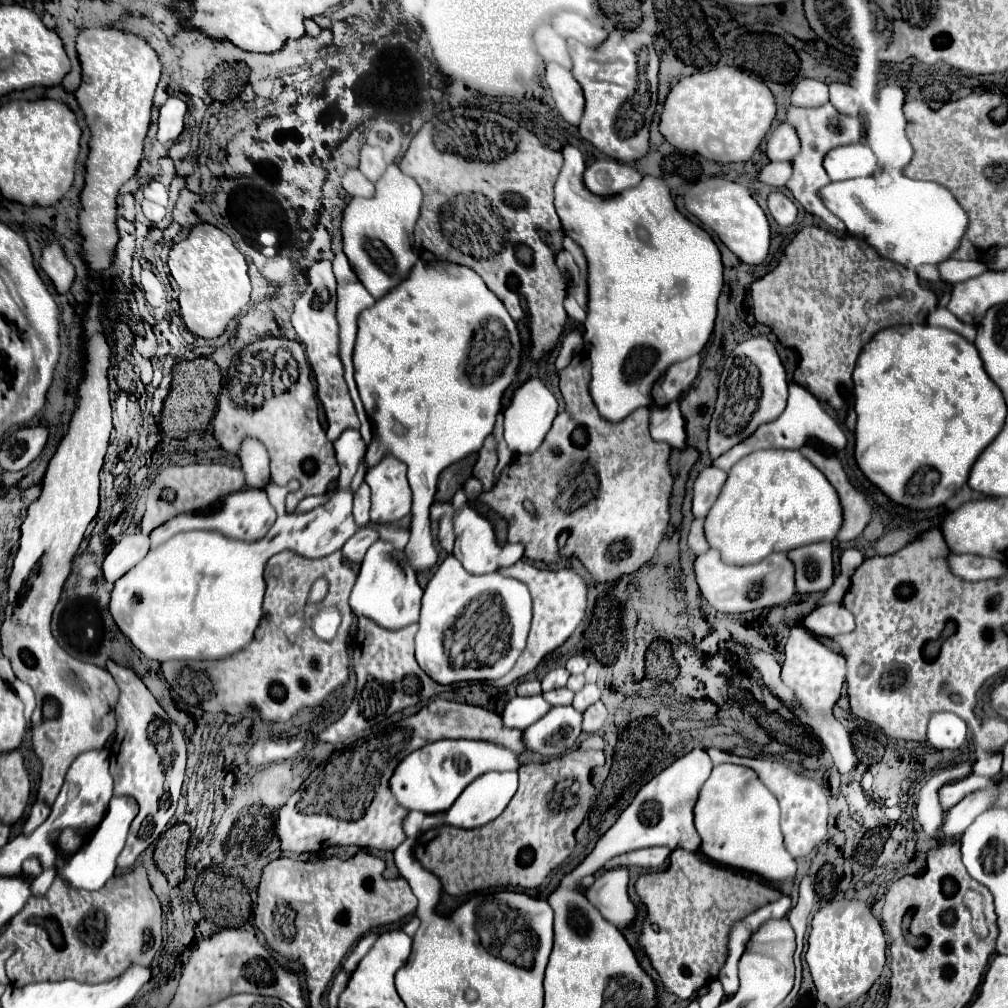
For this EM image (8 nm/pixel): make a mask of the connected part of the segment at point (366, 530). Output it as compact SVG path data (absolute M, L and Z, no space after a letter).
M360 527L342 547L342 553L346 559L350 559L352 563L360 563L368 551L368 547L372 543L376 543L378 539L378 533L376 529L370 529L370 527Z

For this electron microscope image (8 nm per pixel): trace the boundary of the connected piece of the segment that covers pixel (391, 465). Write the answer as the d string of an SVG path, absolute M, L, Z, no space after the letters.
M390 453L366 473L372 489L372 521L396 521L410 513L412 491L406 481L406 465Z

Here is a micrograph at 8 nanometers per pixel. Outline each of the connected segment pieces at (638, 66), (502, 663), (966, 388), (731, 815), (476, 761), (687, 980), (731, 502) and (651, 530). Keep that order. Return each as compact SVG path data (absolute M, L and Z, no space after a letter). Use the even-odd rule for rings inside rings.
M614 29L600 45L596 47L586 47L584 43L570 39L570 55L572 55L572 73L576 81L580 83L586 99L584 115L580 121L580 135L590 141L600 153L622 161L622 163L632 163L642 157L646 157L650 149L650 125L656 113L658 105L658 71L660 71L660 57L654 47L654 37L646 31L632 29Z
M452 555L440 563L422 597L422 613L420 613L420 629L416 633L416 661L418 665L442 685L450 685L456 681L484 681L484 679L500 679L504 677L520 653L526 647L526 637L532 621L532 599L528 587L510 577L502 577L500 573L472 575L468 573L458 559Z
M896 325L876 333L858 357L854 395L858 413L856 461L860 469L892 501L912 509L936 507L952 497L954 491L944 489L958 489L966 483L972 463L996 439L1006 419L1002 391L984 371L974 343L932 325Z
M716 765L694 807L694 825L702 837L700 851L720 865L758 873L768 881L790 881L796 875L796 861L782 845L778 815L778 801L752 769Z
M444 739L434 741L412 755L408 755L396 767L390 789L398 803L410 811L448 811L448 809L420 809L420 807L450 807L458 795L486 771L518 771L520 761L514 751L490 741L468 741L468 739Z
M674 849L670 853L666 871L640 875L636 891L650 909L650 923L656 923L656 931L642 933L640 943L668 991L680 999L694 997L700 987L706 987L718 975L714 965L718 965L718 957L728 955L732 925L784 895L780 889L758 881L756 877L722 869L720 865L706 861L706 857L686 849Z
M764 449L746 455L728 471L728 481L706 517L704 531L710 547L722 553L724 563L750 565L778 551L792 551L820 541L834 541L842 523L844 509L840 497L820 469L816 469L796 449Z
M578 353L572 363L562 371L560 375L560 391L562 391L562 397L566 401L566 411L560 413L550 429L550 433L546 435L542 447L536 451L536 453L530 453L530 455L516 455L516 463L512 459L512 463L508 467L504 467L496 487L488 493L482 493L480 495L480 501L488 503L500 517L504 517L506 521L510 521L510 527L508 527L508 541L510 543L524 543L526 547L526 553L524 557L532 559L532 561L544 561L544 563L556 563L558 559L562 559L562 555L566 555L568 551L576 551L576 555L580 557L580 561L584 563L584 567L592 573L592 577L596 581L614 581L622 575L628 575L628 573L634 573L638 571L644 563L648 563L656 551L658 551L658 545L662 543L662 539L666 537L666 531L668 531L668 525L670 525L670 501L672 501L672 489L674 489L674 475L670 473L670 445L668 443L660 443L660 441L654 441L648 433L648 407L640 407L636 411L632 411L630 417L618 421L618 423L610 423L608 419L602 419L602 415L598 415L598 409L594 407L594 401L590 397L590 357L584 355L584 353ZM562 531L568 531L568 539L566 539L566 545L564 549L558 549L558 537Z

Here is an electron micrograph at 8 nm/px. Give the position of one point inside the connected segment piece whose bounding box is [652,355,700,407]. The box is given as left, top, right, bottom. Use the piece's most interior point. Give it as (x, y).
(677, 379)

